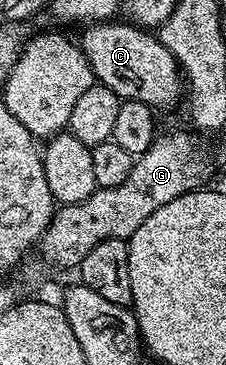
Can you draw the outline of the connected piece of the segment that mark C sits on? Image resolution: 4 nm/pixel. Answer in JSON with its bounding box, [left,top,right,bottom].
[79,21,183,107]

